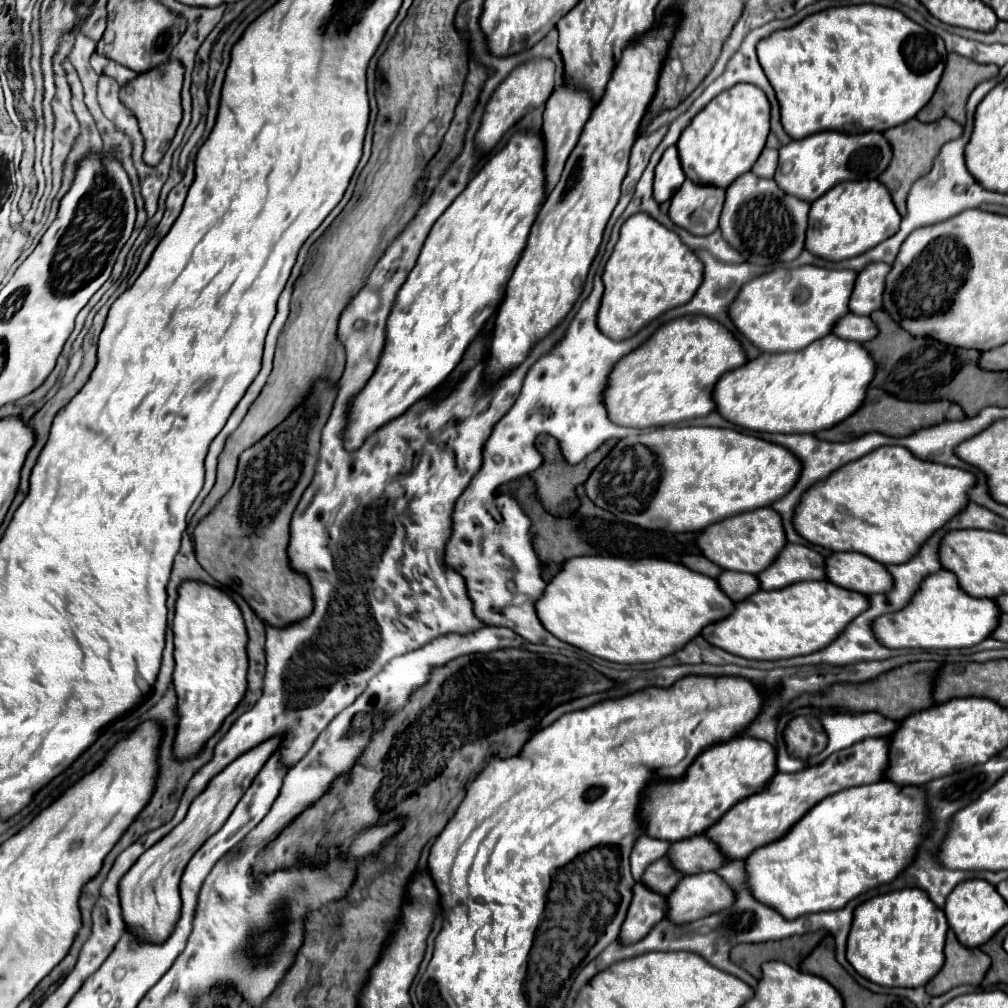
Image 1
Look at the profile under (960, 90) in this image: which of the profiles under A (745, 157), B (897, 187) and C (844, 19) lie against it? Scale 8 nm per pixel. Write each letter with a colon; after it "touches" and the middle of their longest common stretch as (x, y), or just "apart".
A: apart
B: touches (940, 118)
C: touches (937, 85)

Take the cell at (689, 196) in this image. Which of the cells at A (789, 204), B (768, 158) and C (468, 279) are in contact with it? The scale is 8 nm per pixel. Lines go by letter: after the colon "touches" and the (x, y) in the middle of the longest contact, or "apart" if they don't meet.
A: touches (721, 209)
B: apart
C: apart

